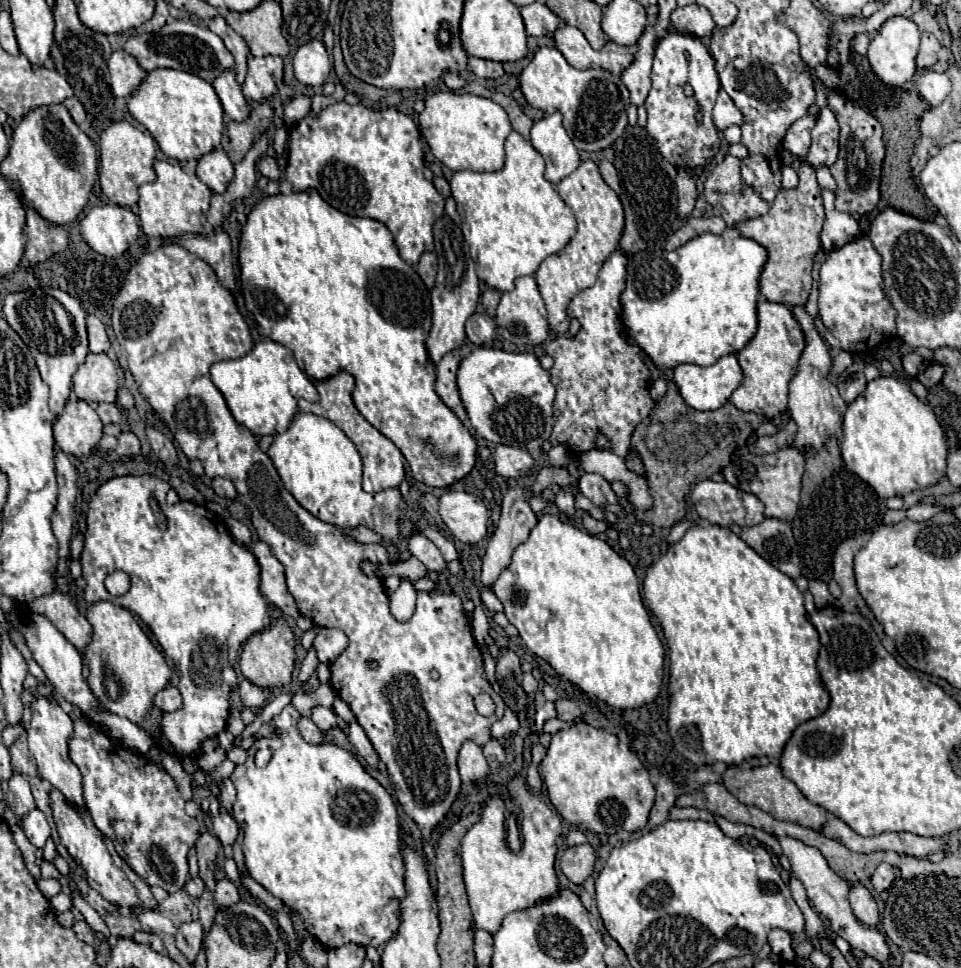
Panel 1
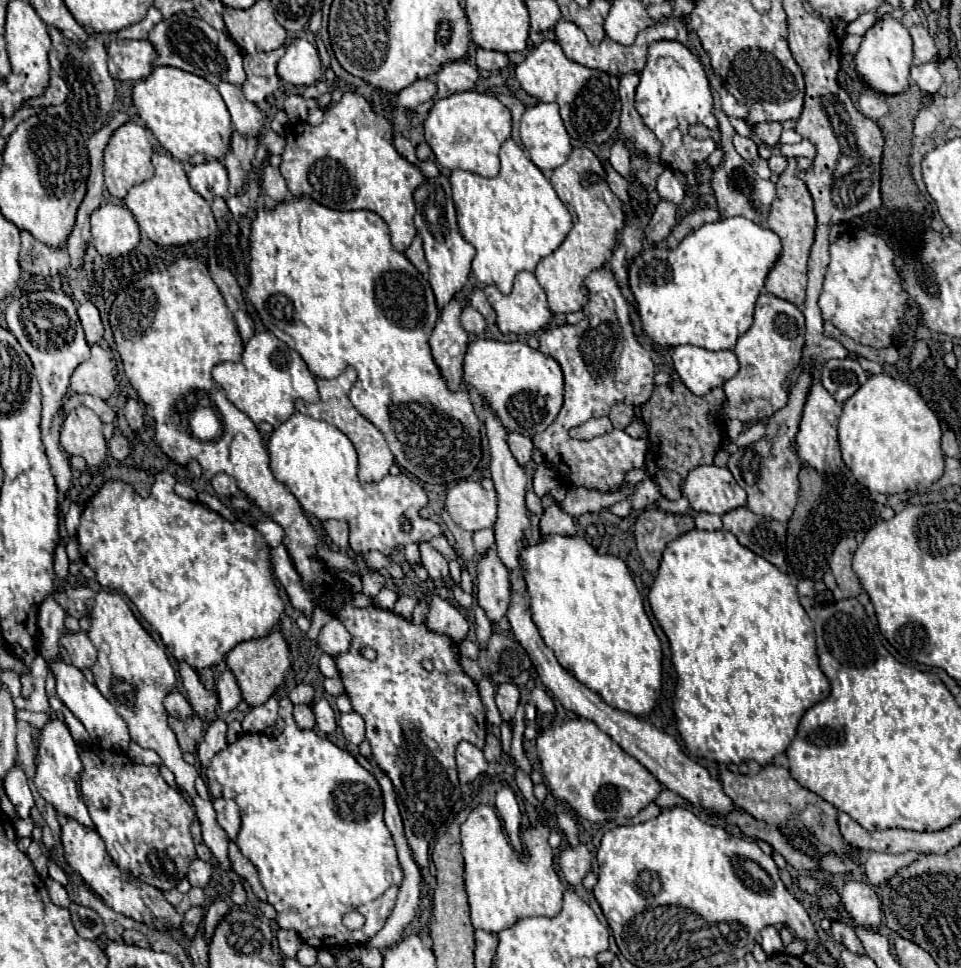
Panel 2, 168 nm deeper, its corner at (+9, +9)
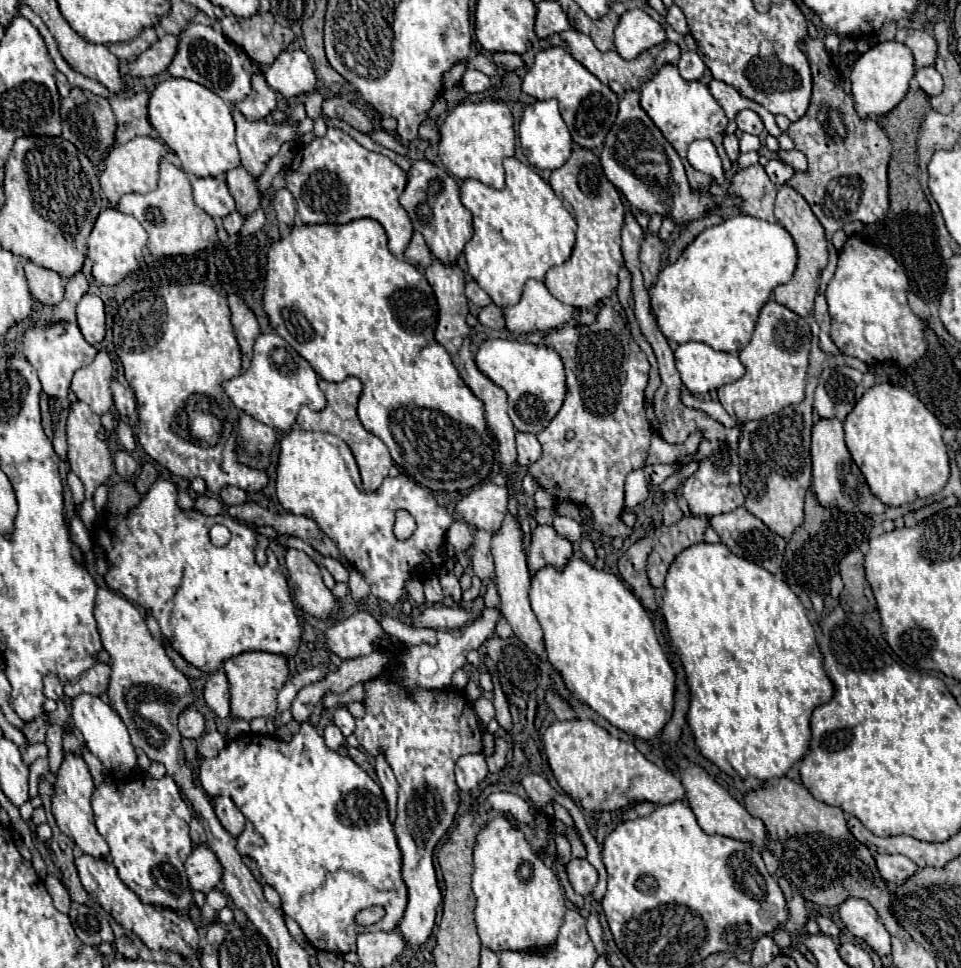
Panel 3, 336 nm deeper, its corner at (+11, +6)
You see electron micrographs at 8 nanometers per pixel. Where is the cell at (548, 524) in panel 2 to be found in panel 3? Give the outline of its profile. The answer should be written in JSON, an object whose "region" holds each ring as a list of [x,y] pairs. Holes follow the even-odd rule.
{"region":[[[537,526],[527,554],[531,574],[541,570],[541,566],[553,566],[555,570],[563,570],[565,562],[569,562],[571,556],[573,548],[569,540],[557,536],[551,526]]]}

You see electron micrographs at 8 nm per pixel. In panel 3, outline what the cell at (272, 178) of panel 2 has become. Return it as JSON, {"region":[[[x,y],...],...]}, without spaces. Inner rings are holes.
{"region":[[[283,188],[275,194],[273,206],[275,206],[279,222],[285,224],[287,228],[293,228],[295,226],[295,200],[287,188]]]}

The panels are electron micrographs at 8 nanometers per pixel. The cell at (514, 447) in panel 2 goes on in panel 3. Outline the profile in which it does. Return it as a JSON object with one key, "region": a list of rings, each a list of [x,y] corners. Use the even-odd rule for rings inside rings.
{"region":[[[517,432],[517,462],[521,466],[531,466],[533,462],[537,462],[541,458],[541,444],[537,440],[535,434],[525,434],[525,432]]]}

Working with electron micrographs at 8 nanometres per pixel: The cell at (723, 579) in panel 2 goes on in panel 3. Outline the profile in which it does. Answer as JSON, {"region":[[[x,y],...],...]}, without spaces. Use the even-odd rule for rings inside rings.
{"region":[[[701,542],[701,544],[695,544],[687,550],[683,550],[671,564],[669,572],[667,572],[667,578],[665,578],[665,594],[663,594],[663,604],[661,604],[661,614],[665,618],[665,624],[667,624],[667,632],[671,636],[671,644],[673,648],[677,650],[679,658],[681,658],[681,664],[687,672],[687,682],[689,682],[689,690],[691,690],[691,706],[689,706],[689,714],[687,714],[687,720],[689,720],[689,726],[693,730],[693,736],[695,736],[695,744],[699,746],[701,754],[715,762],[719,766],[721,772],[729,774],[731,778],[757,778],[757,780],[771,780],[771,778],[781,778],[787,774],[787,770],[799,762],[807,748],[809,748],[809,742],[811,742],[811,726],[809,726],[809,720],[811,720],[811,714],[817,706],[825,704],[831,700],[835,688],[833,688],[833,682],[829,680],[829,676],[825,674],[823,670],[823,656],[821,656],[821,650],[817,646],[817,640],[815,640],[815,630],[807,618],[807,612],[801,604],[801,600],[791,592],[791,588],[783,582],[783,580],[777,580],[773,574],[769,574],[765,568],[753,564],[753,562],[747,562],[739,556],[735,556],[727,546],[723,544],[707,544],[707,542]]]}

